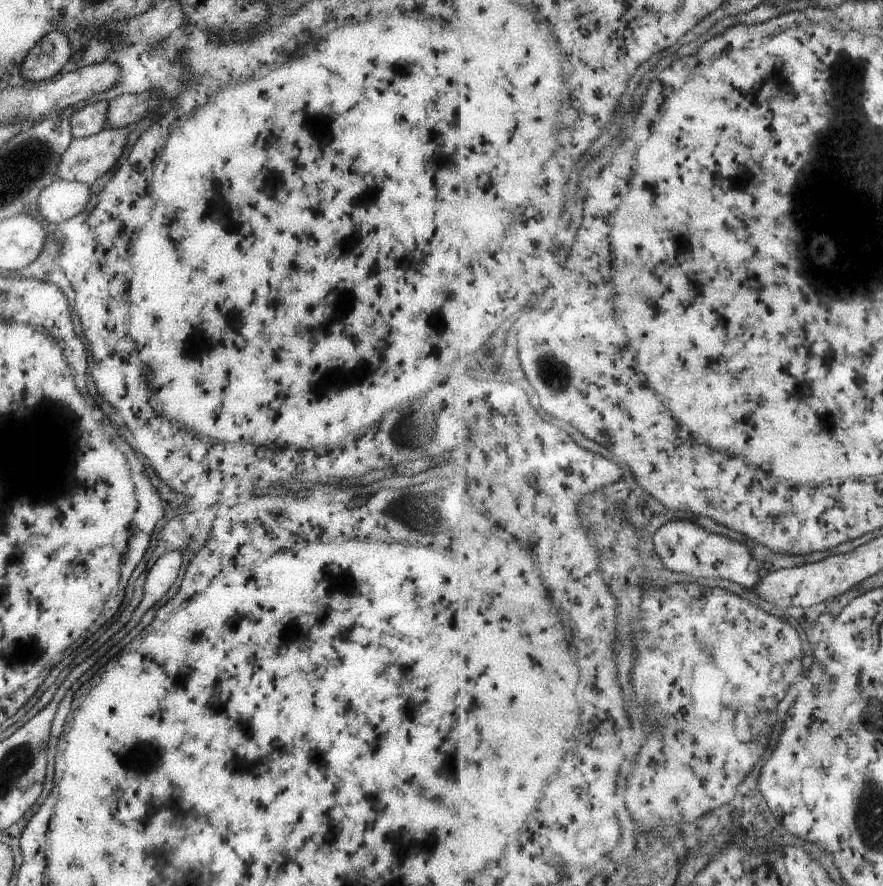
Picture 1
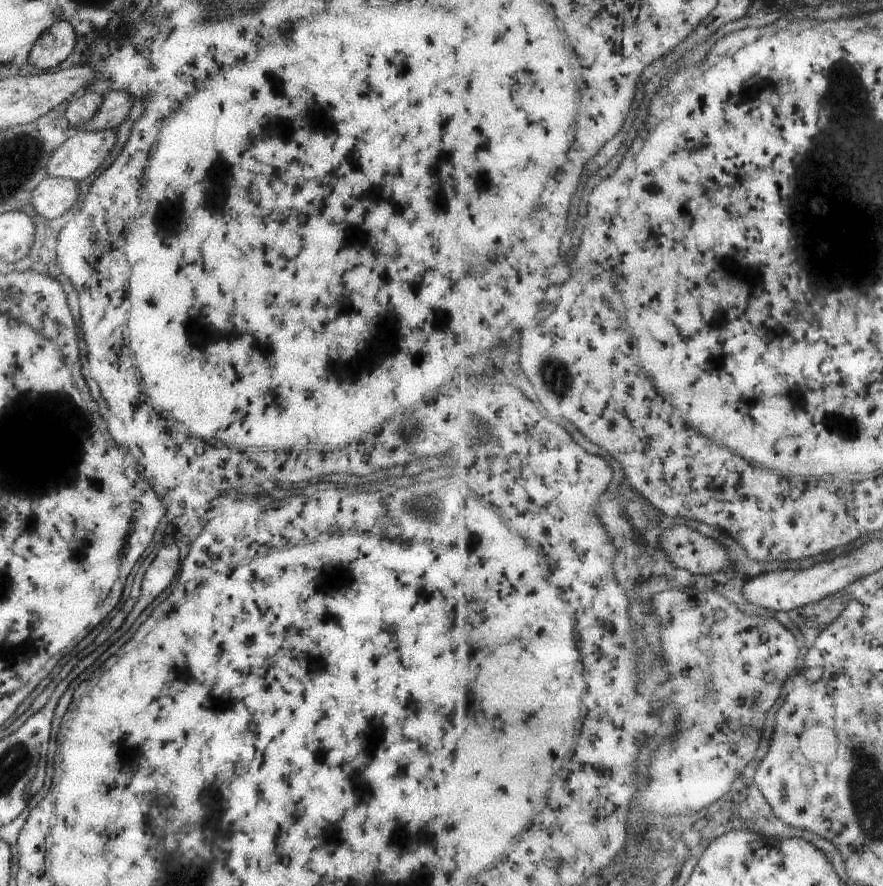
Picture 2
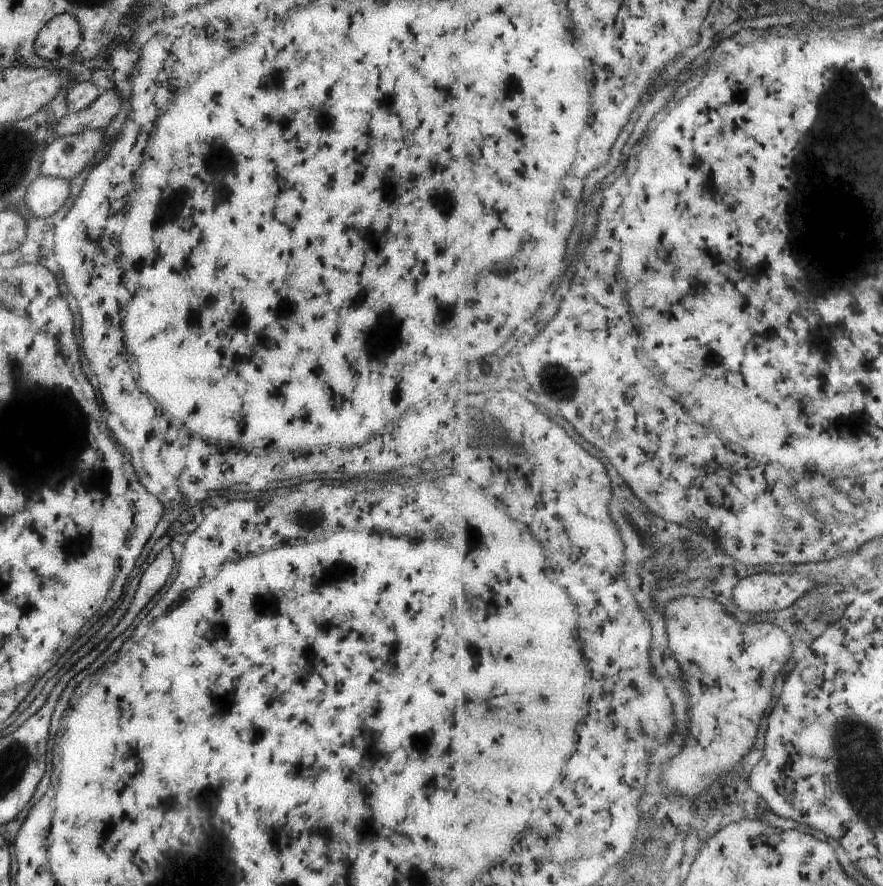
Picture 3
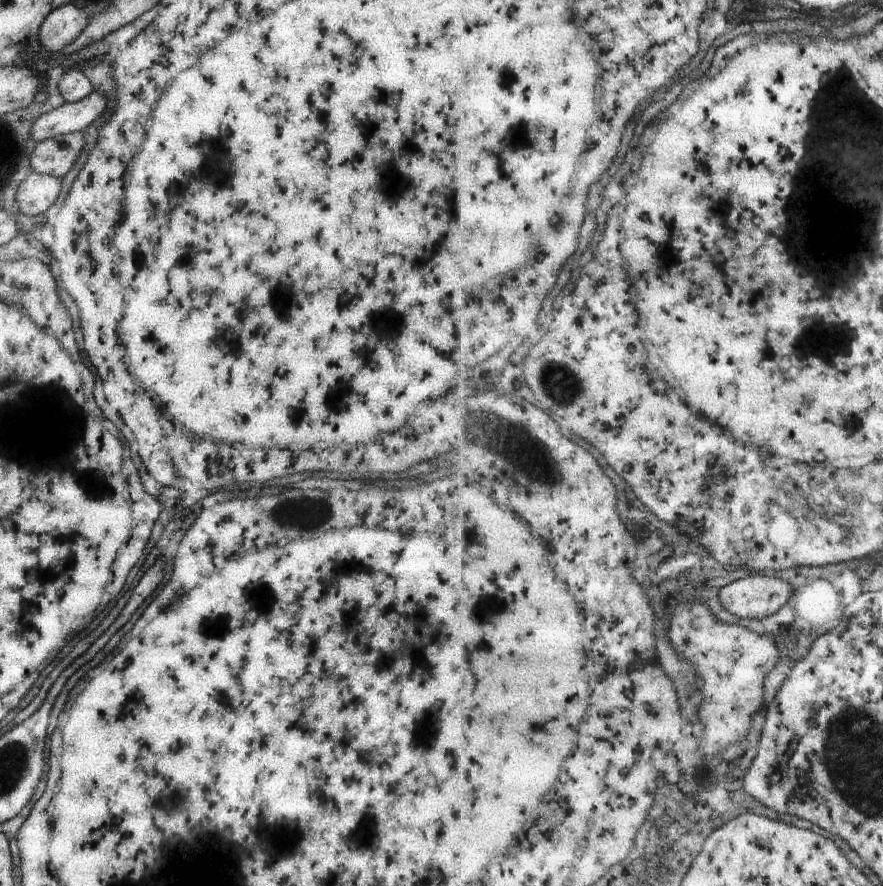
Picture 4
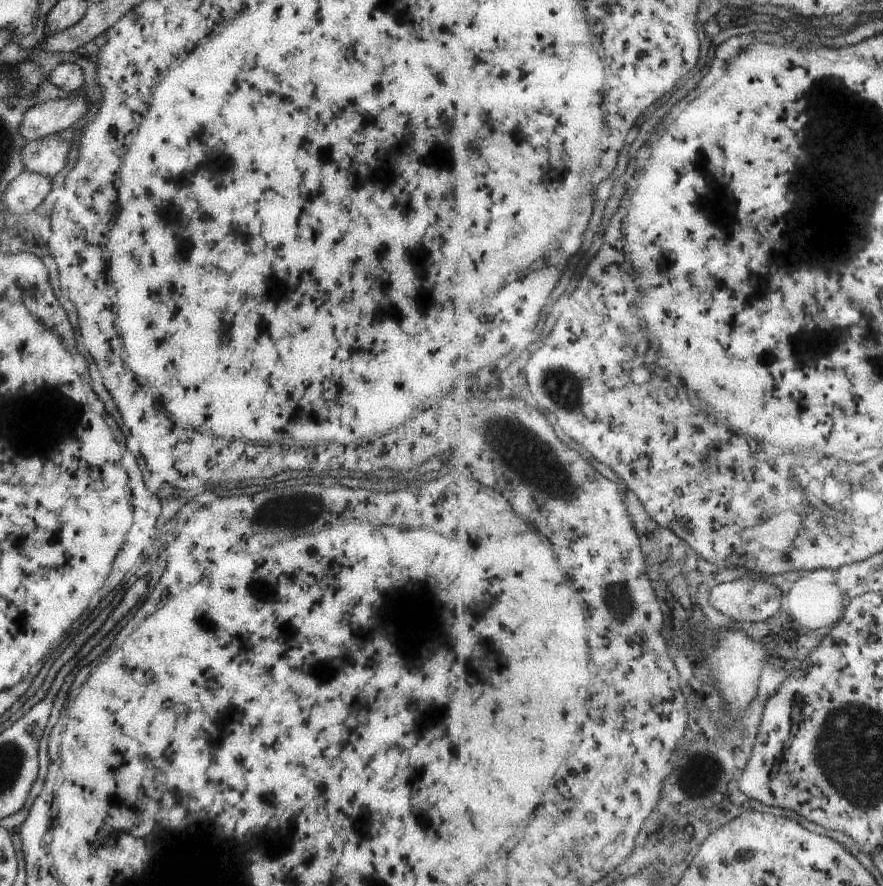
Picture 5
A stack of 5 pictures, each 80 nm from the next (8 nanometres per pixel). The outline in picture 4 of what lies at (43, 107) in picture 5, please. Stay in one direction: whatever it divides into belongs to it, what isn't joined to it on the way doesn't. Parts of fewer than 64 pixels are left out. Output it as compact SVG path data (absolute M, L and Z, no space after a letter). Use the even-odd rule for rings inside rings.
M95 90L77 102L64 102L33 121L30 126L30 137L42 141L58 134L84 131L107 110L107 104L103 93Z

